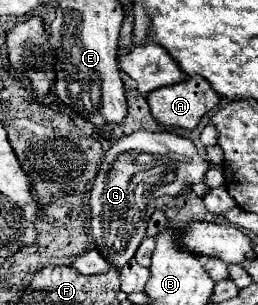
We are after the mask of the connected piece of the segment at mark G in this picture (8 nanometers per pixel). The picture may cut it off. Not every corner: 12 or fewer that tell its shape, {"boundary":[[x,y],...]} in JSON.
{"boundary":[[172,131],[106,151],[90,191],[96,249],[130,263],[162,193],[210,165]]}

